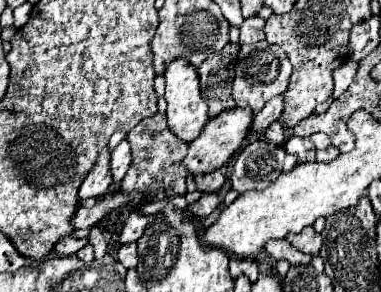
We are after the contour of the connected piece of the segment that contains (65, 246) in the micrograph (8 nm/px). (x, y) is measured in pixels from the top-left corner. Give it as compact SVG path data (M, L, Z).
M64 237L64 239L60 239L58 245L54 247L54 253L56 253L56 255L74 255L74 253L80 249L80 245L84 245L84 243L88 243L86 237L84 237L84 239Z

